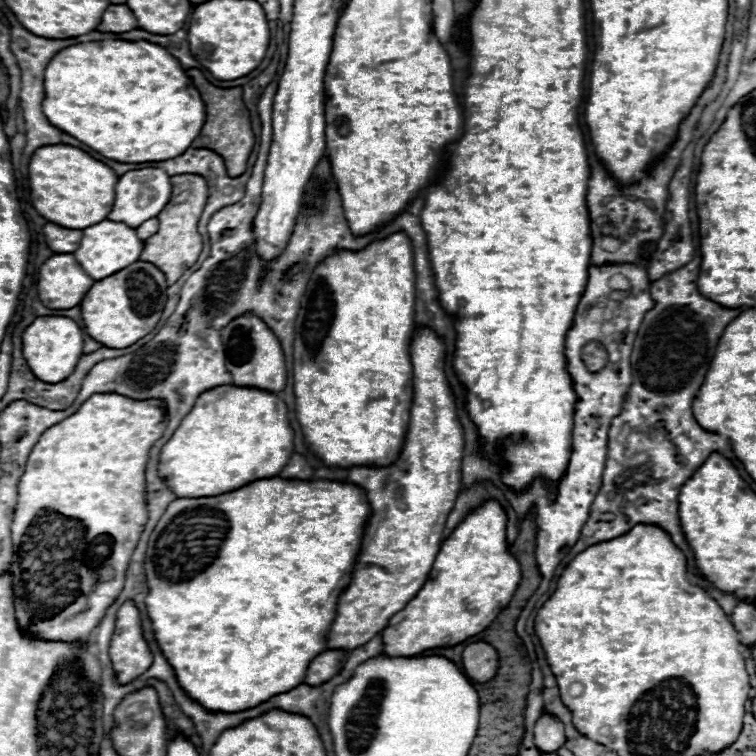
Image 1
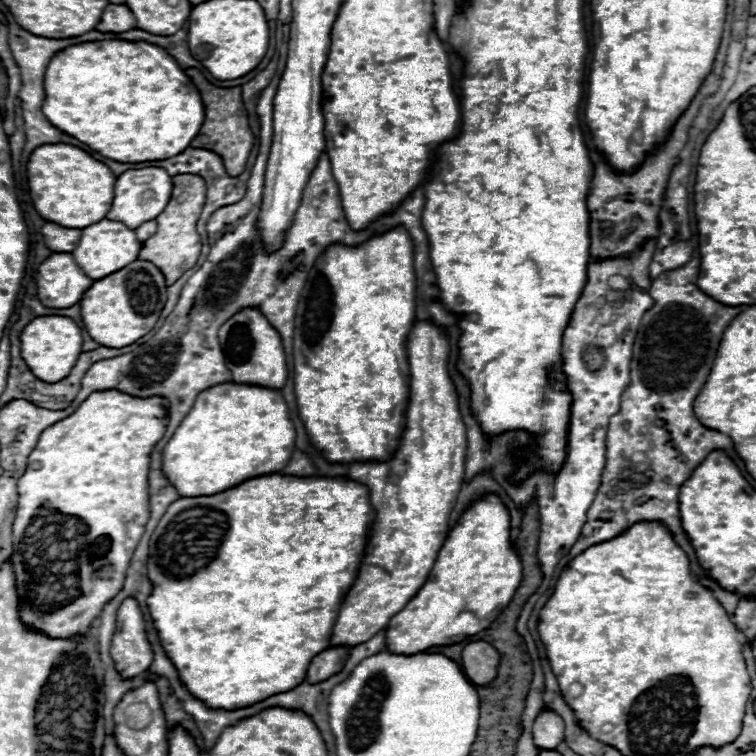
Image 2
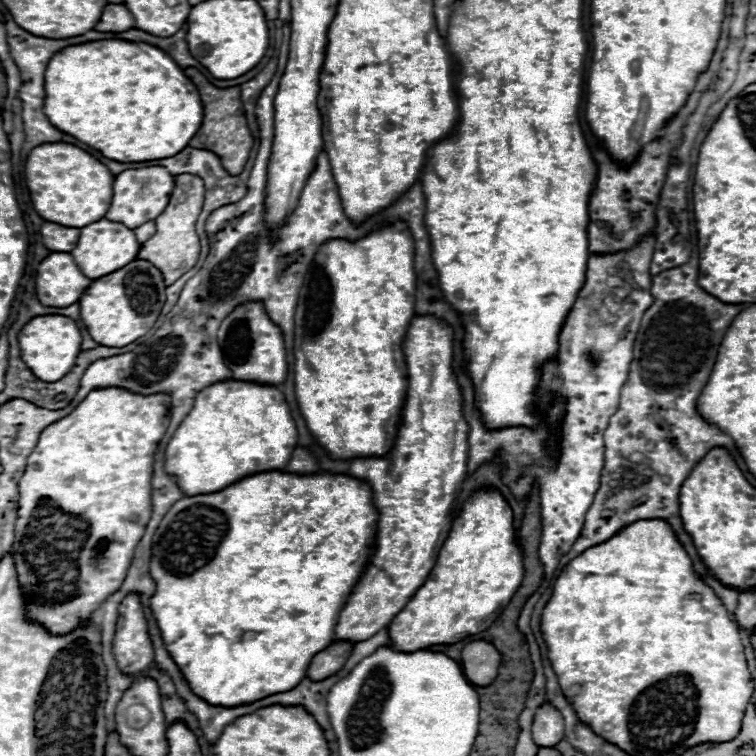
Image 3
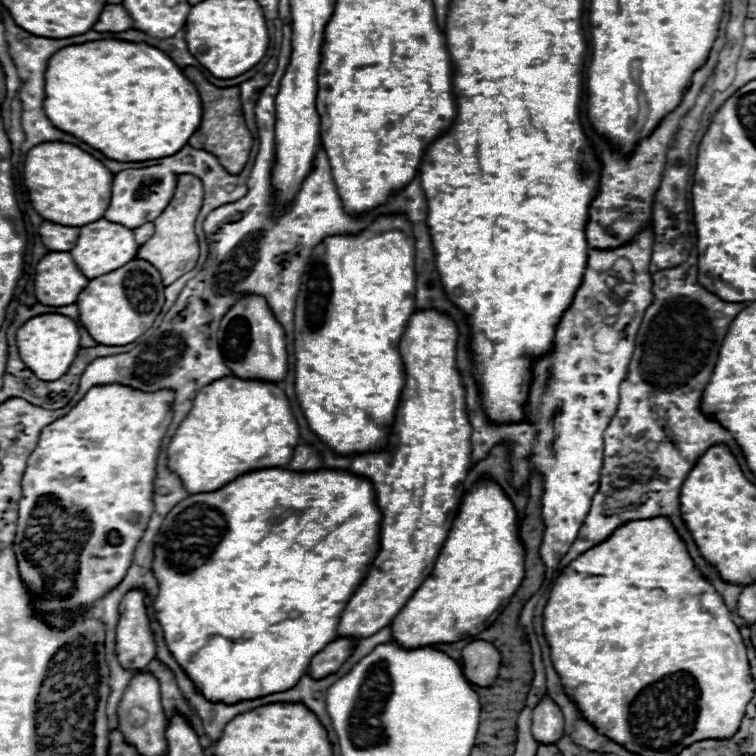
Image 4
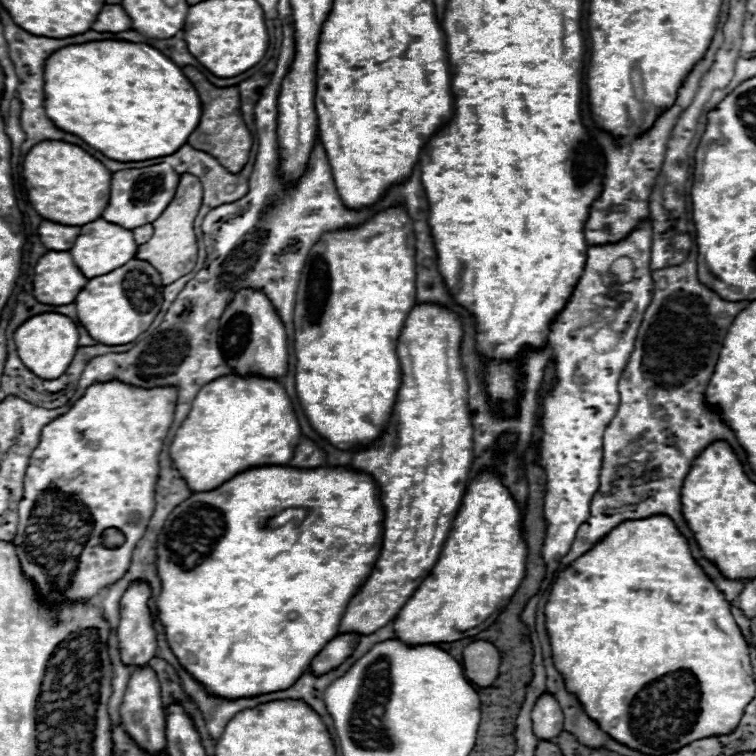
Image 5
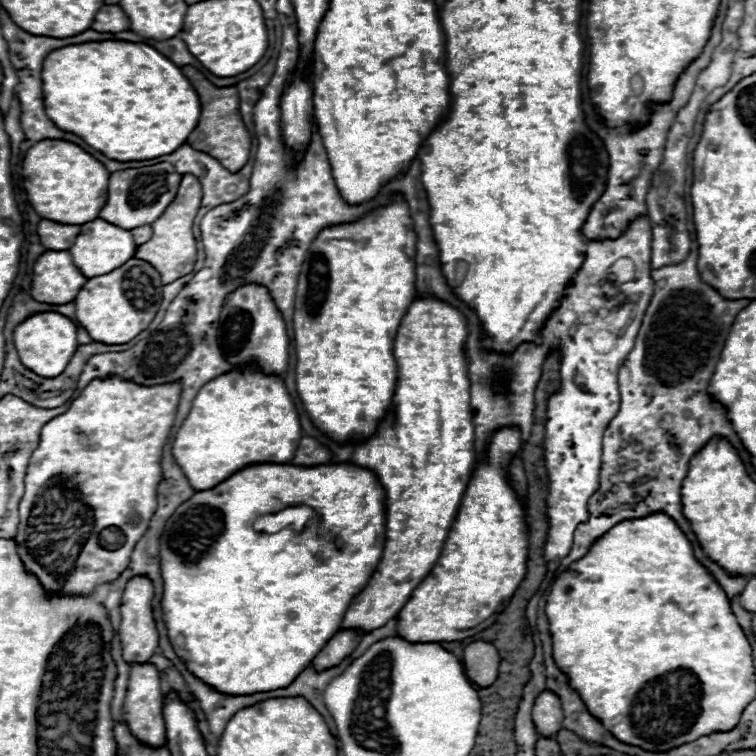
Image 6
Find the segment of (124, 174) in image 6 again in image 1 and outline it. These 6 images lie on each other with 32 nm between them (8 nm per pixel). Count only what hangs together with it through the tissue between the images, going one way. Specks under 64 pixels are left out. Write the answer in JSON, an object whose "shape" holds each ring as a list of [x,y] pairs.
{"shape":[[[158,168],[130,170],[118,178],[116,200],[114,200],[114,206],[112,206],[108,220],[124,222],[130,228],[138,228],[138,224],[160,214],[160,210],[166,206],[166,202],[170,198],[170,190],[172,190],[172,184],[170,184],[170,176],[166,172],[162,172]]]}

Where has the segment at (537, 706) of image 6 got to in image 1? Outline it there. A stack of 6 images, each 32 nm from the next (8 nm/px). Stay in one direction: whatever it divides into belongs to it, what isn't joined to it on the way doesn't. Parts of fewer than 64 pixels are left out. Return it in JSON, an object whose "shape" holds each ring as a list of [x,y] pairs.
{"shape":[[[542,714],[534,726],[534,744],[540,748],[540,752],[558,752],[558,748],[566,744],[562,722]]]}

